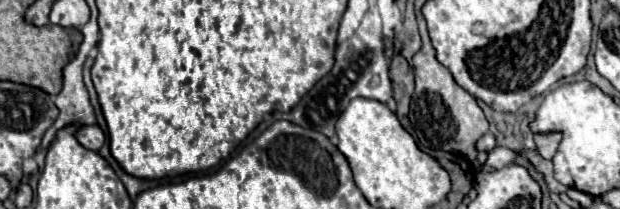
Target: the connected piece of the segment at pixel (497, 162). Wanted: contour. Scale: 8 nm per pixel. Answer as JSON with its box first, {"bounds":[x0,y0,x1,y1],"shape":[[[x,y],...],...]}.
{"bounds":[485,148,517,170],"shape":[[[493,148],[489,152],[489,158],[487,158],[485,164],[491,166],[491,168],[495,168],[495,170],[501,170],[507,164],[513,164],[515,158],[517,158],[517,154],[511,148]]]}

